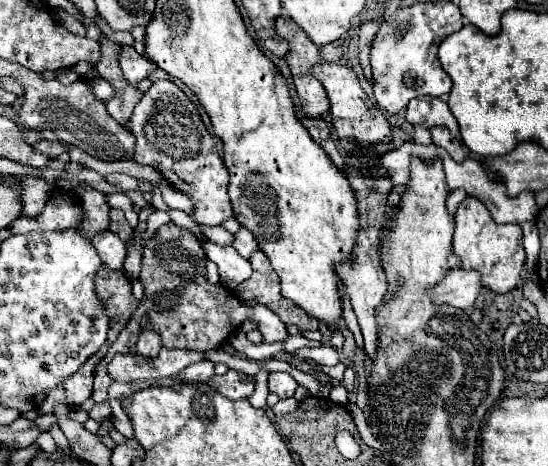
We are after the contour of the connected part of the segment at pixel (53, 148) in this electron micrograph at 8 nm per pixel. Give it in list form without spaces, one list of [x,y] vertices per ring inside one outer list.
[[[40,140],[38,144],[34,144],[34,148],[40,150],[42,154],[48,154],[50,158],[58,158],[60,154],[66,152],[66,148],[62,144],[58,144],[58,142],[46,142],[46,140]]]

